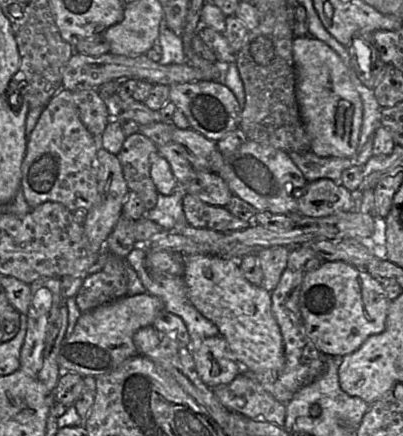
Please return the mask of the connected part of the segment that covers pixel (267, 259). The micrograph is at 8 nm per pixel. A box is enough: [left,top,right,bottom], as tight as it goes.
[253,246,290,292]

